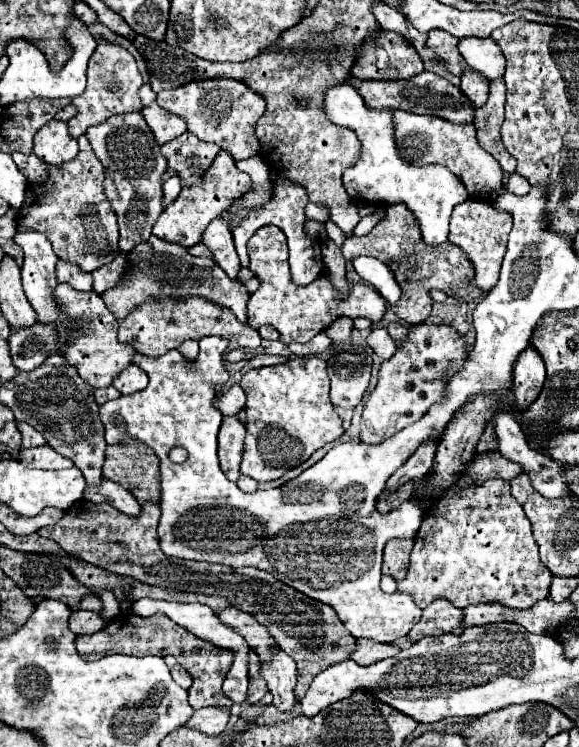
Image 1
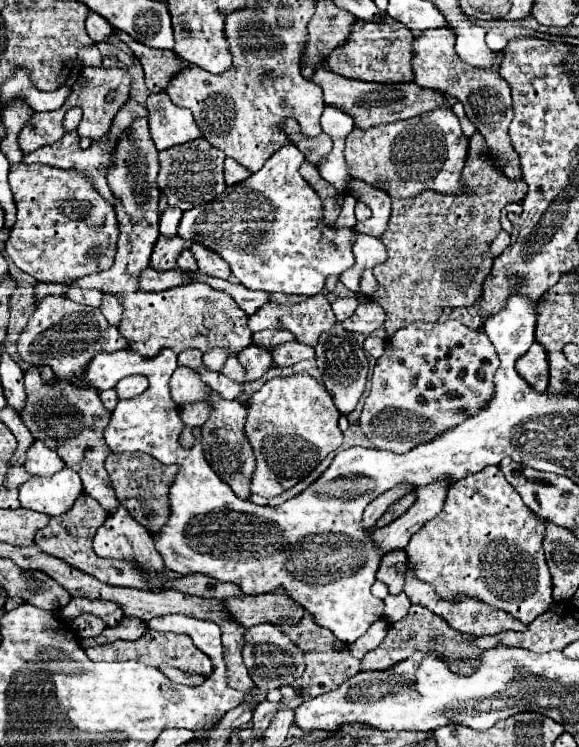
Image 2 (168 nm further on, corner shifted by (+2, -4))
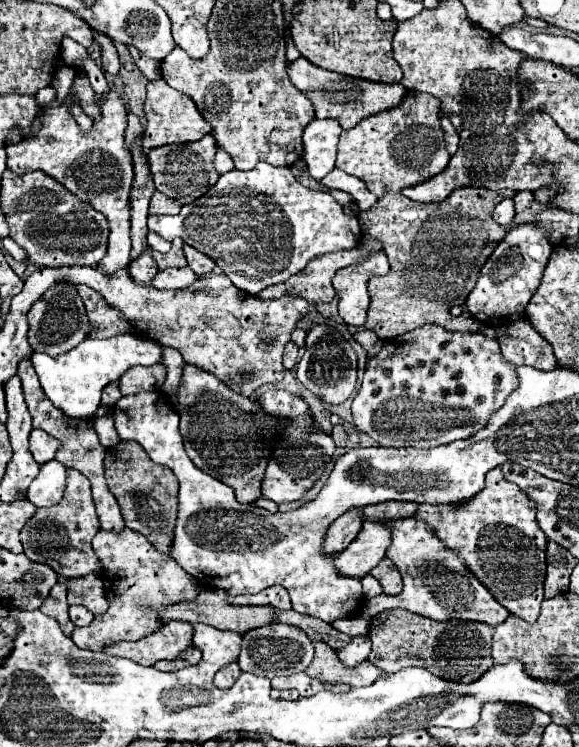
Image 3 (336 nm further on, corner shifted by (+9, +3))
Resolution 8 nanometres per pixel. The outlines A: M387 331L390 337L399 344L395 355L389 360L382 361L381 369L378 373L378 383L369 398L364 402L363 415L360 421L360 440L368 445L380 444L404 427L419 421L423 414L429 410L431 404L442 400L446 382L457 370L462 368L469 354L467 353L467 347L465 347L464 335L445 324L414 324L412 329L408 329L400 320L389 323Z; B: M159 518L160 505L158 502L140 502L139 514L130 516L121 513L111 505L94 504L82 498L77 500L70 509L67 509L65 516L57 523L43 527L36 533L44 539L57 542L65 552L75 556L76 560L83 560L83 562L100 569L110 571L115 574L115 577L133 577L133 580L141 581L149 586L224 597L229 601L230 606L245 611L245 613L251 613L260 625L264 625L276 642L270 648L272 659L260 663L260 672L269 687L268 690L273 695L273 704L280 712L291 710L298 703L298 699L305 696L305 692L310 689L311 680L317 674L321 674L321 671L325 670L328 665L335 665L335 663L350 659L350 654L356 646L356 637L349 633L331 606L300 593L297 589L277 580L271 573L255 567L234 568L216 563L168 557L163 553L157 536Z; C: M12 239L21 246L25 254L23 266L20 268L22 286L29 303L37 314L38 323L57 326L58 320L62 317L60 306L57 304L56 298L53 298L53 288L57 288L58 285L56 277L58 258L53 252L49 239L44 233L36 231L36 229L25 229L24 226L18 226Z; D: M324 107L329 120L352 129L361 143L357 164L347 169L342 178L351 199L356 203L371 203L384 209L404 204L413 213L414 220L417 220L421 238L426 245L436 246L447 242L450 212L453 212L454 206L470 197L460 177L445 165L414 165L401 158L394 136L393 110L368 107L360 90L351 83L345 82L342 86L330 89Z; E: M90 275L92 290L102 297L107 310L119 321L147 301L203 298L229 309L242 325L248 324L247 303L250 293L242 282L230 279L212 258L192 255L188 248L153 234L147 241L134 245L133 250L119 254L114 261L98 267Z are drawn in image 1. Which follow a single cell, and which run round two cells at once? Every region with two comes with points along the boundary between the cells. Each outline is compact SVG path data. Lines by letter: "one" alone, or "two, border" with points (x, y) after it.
A: one
B: two, border (275, 644), (278, 644), (294, 660), (296, 676), (293, 694), (297, 699)
C: one
D: one
E: two, border (124, 254), (125, 261), (121, 279), (100, 295)

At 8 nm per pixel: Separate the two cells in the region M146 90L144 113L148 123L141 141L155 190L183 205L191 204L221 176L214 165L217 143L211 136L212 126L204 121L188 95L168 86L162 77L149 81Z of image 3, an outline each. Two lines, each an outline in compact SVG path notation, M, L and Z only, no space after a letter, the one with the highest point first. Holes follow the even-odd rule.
M162 77L149 81L146 90L144 113L148 123L141 139L144 151L168 144L194 142L211 133L212 126L204 121L192 99L168 86Z
M211 133L205 134L200 140L157 146L147 151L147 163L155 190L165 194L172 200L183 205L191 204L201 198L216 184L218 174L214 165L217 152L216 139Z

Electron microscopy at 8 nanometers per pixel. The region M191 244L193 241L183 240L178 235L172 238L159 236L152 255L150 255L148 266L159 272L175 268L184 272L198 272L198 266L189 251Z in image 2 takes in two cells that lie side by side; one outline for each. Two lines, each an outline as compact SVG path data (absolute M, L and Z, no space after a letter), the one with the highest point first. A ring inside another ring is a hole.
M178 235L172 238L159 236L152 255L150 255L148 266L159 272L175 269L176 257L179 256L182 249L191 248L191 244L193 244L193 241L183 240Z
M189 248L182 249L179 256L176 257L176 268L184 272L198 272L198 266L194 257L192 257L191 251L189 251Z

